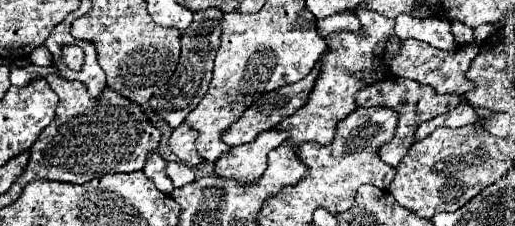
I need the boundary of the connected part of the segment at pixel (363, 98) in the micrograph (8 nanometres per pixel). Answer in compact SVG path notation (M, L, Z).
M387 77L387 81L379 81L373 85L367 85L367 89L361 89L361 93L355 97L355 101L359 101L357 107L389 107L393 111L397 111L397 115L401 115L399 125L397 125L397 135L395 139L385 145L379 151L379 157L391 165L397 167L401 163L401 159L405 157L407 149L413 145L413 137L415 137L415 129L423 123L429 121L441 113L447 113L449 109L455 109L455 105L459 105L463 101L461 95L439 95L435 93L431 87L413 81L413 79L399 79L399 77Z

